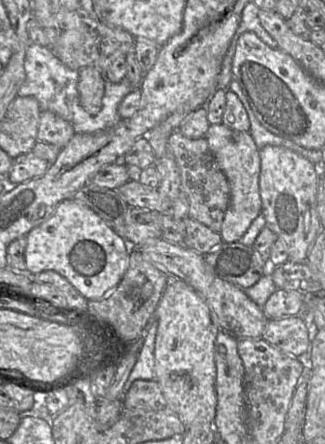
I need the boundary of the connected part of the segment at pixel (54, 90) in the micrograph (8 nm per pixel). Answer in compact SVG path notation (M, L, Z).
M25 52L24 57L25 79L21 85L18 96L31 96L37 99L42 111L51 111L64 120L70 122L76 134L96 133L115 127L121 120L118 106L122 99L132 92L134 88L126 79L119 83L105 82L105 91L102 98L102 107L98 114L91 115L85 111L80 103L77 89L78 72L63 64L52 52L37 52L37 56Z

